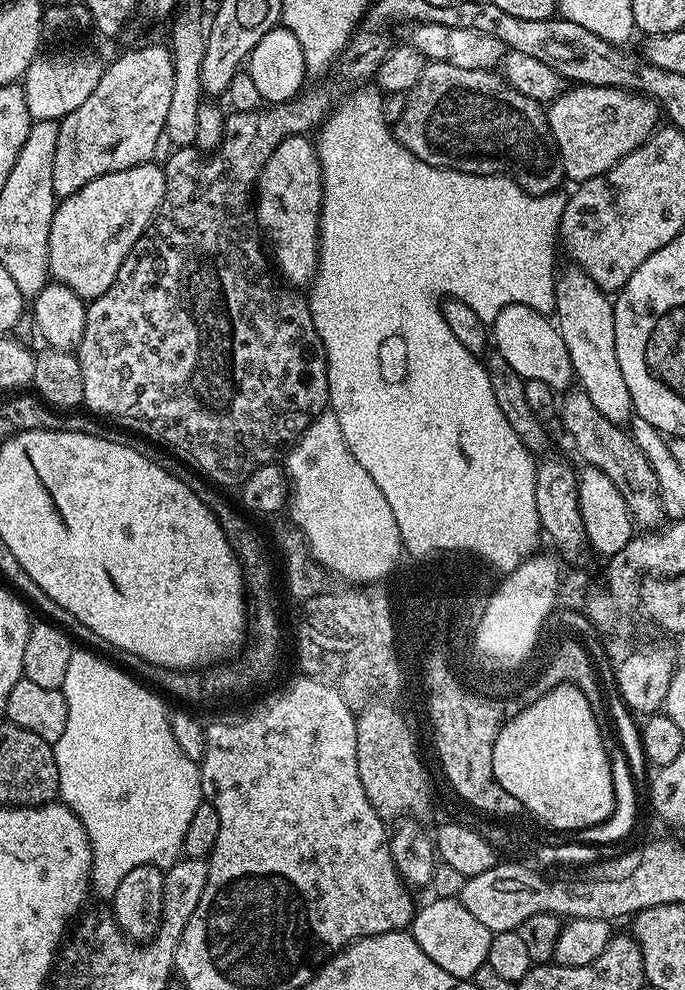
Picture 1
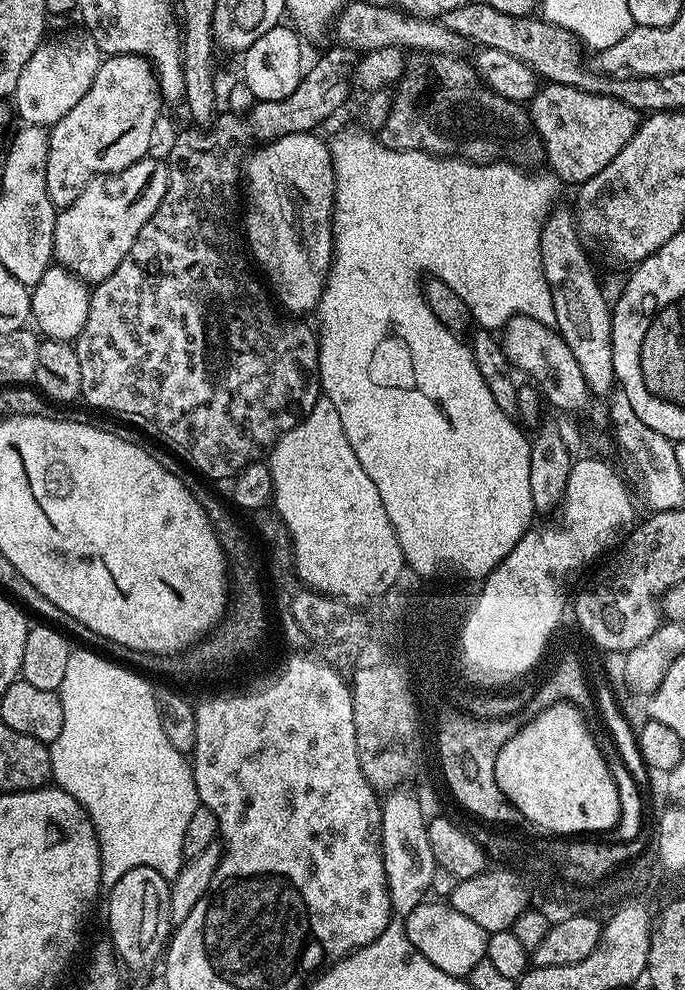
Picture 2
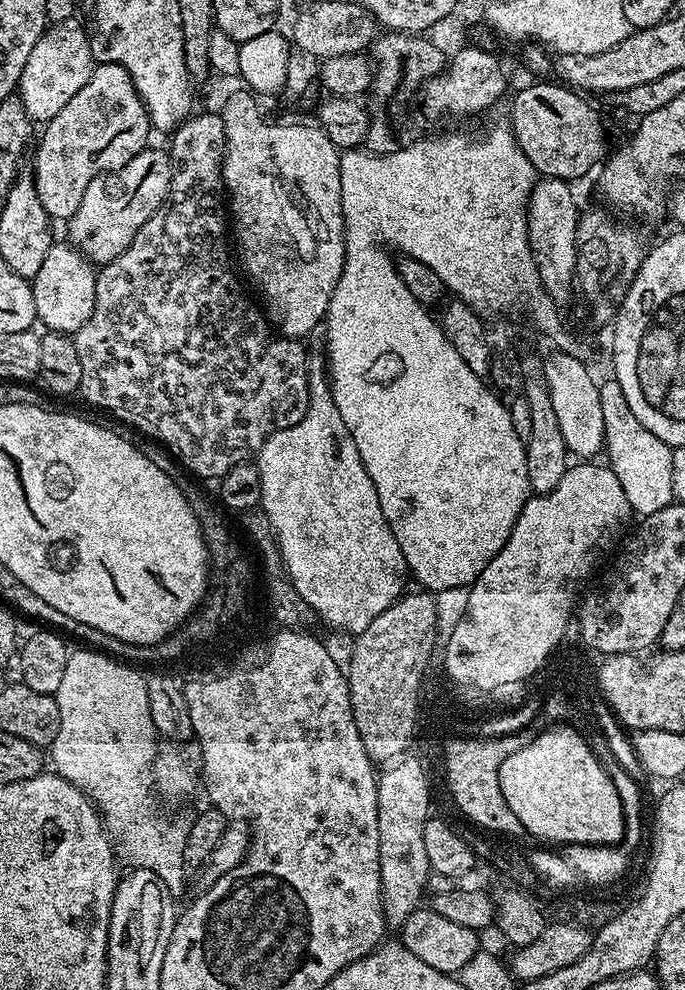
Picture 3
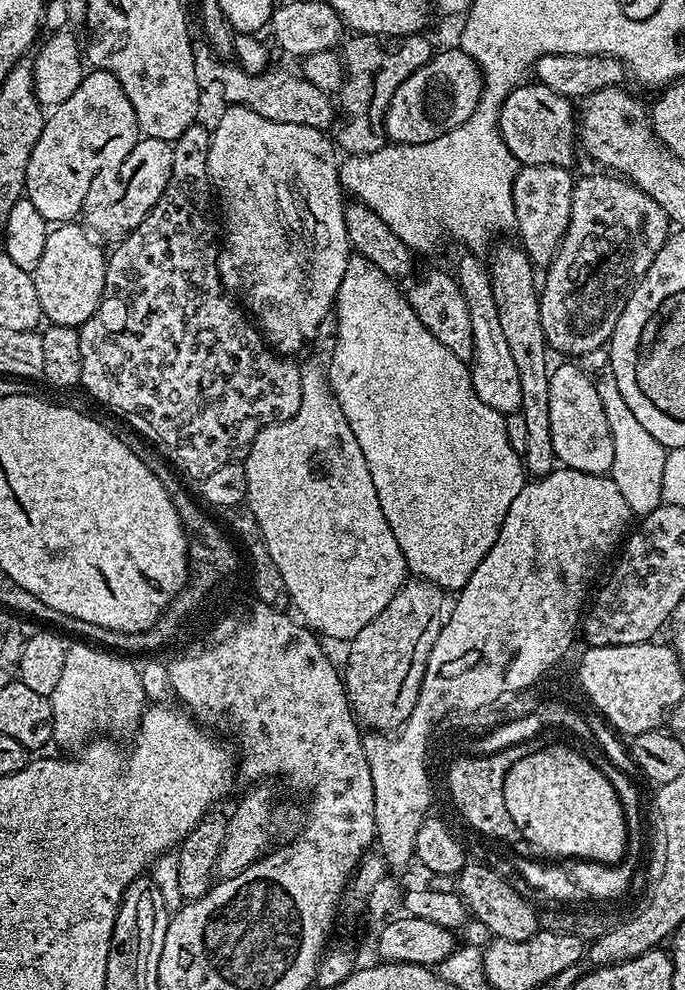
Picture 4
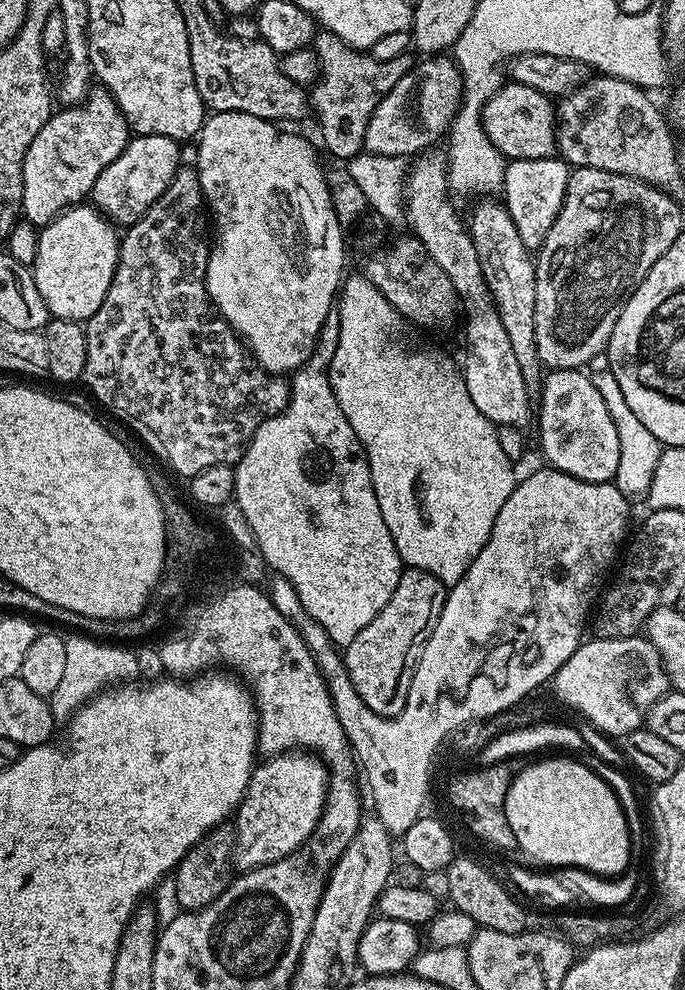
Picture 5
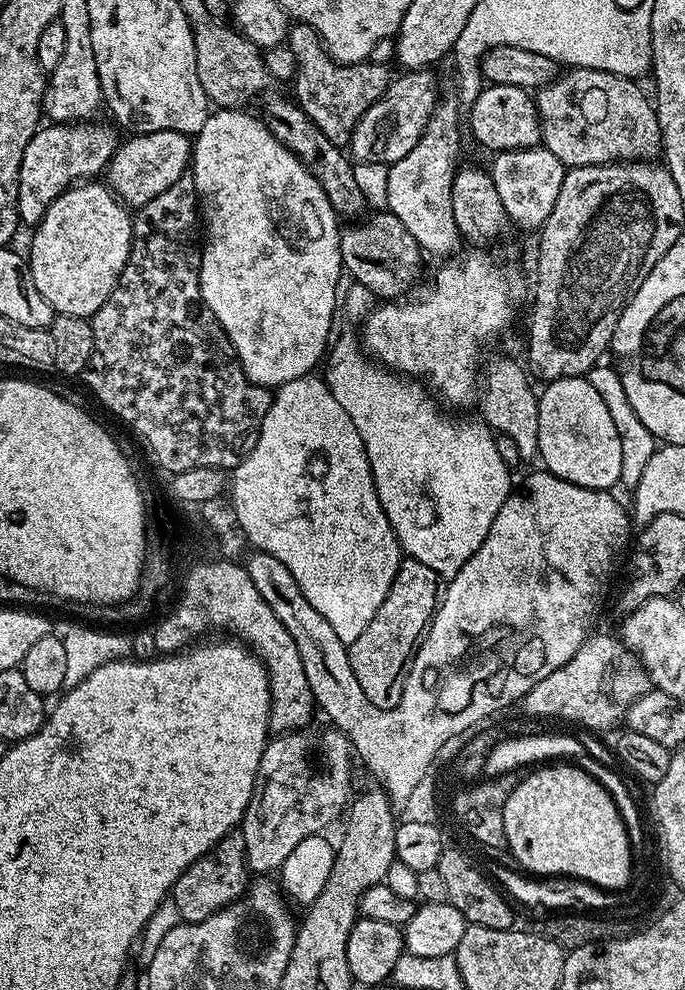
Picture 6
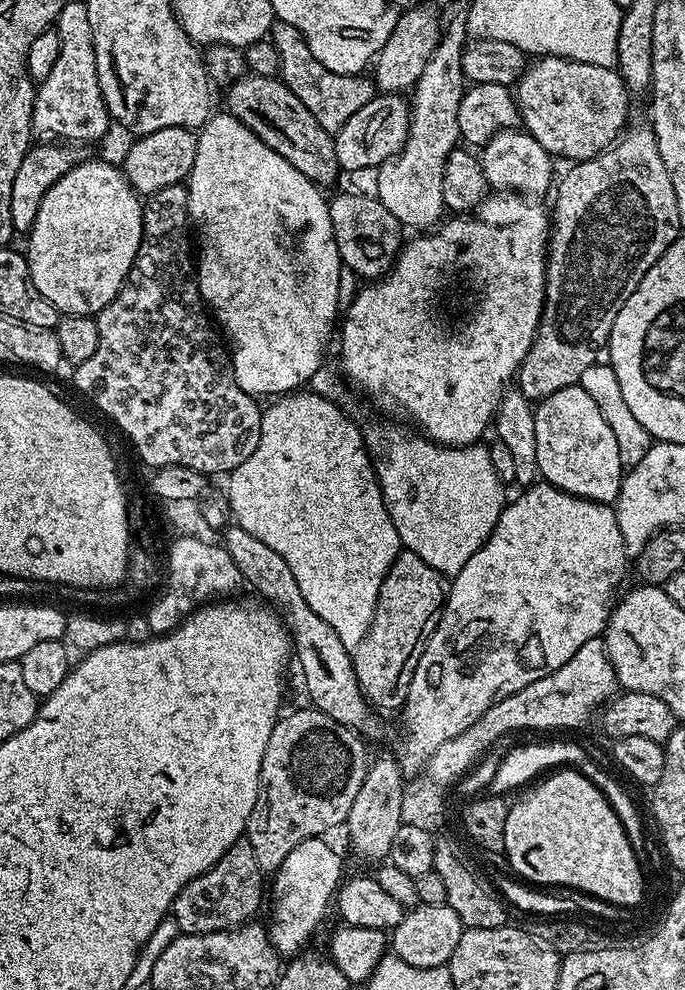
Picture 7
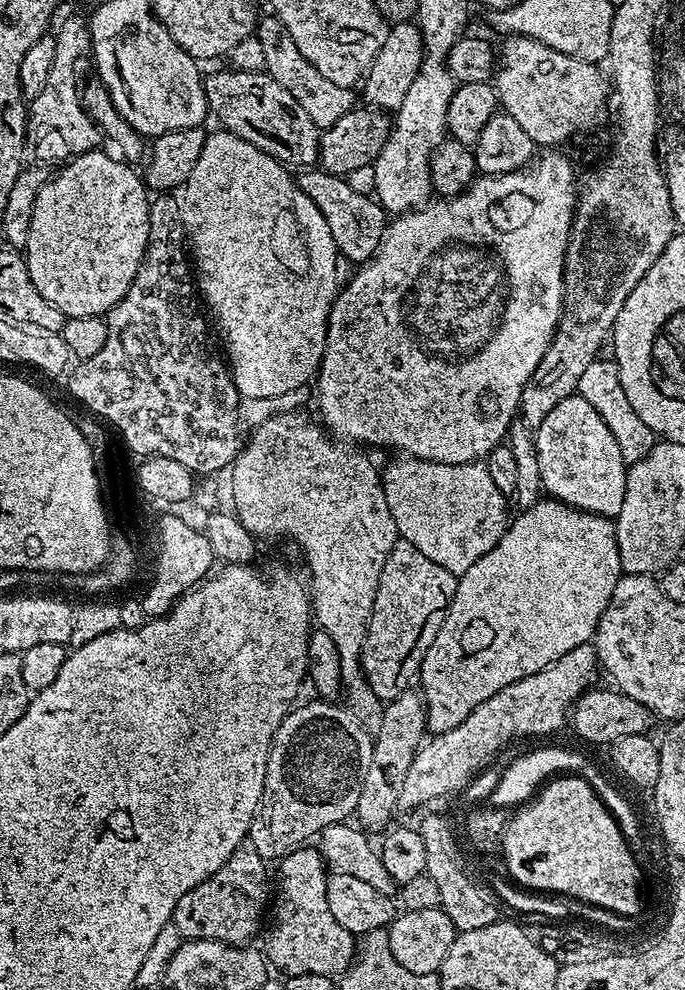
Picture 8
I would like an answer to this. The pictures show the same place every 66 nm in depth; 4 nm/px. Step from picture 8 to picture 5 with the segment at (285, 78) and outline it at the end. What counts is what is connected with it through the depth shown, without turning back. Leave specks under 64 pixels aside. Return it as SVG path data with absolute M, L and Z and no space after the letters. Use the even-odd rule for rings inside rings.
M320 30L314 36L314 51L319 60L322 78L316 80L310 92L310 108L316 112L316 120L320 123L320 136L324 139L324 148L332 156L337 156L337 161L347 162L353 156L361 155L366 138L366 126L372 117L372 111L376 108L376 101L384 93L389 92L398 82L402 68L398 65L383 64L375 60L372 54L364 50L350 50L348 45L336 37L333 32Z

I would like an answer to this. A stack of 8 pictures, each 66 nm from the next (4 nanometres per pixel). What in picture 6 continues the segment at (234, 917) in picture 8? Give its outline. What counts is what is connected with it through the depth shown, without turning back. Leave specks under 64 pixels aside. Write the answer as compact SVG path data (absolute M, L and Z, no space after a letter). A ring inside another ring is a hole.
M233 830L227 832L206 855L195 860L195 862L180 875L178 882L172 884L170 898L174 902L174 906L178 906L178 914L183 923L197 924L198 922L206 922L208 918L214 914L218 914L220 910L226 906L230 906L235 900L239 900L240 897L247 892L249 883L250 873L248 871L248 859L246 858L244 833L240 830Z

